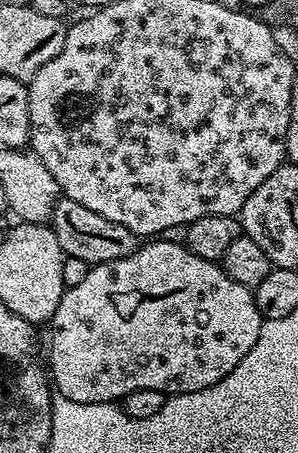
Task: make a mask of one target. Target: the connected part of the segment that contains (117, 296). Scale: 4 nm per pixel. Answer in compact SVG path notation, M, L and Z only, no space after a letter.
M149 240L146 244L138 245L131 256L123 256L123 260L111 260L107 264L90 266L87 276L83 276L83 281L74 286L68 287L64 296L59 300L59 308L55 308L52 318L47 323L49 329L49 366L48 373L51 375L52 385L56 393L67 396L67 400L75 400L83 404L92 402L111 402L126 398L131 392L151 388L158 390L163 395L172 396L175 394L186 394L187 392L199 392L227 376L251 352L255 340L259 340L261 323L263 321L259 308L253 299L253 291L250 287L239 284L227 276L225 267L212 262L203 260L203 256L195 256L180 241L161 242L165 240Z

